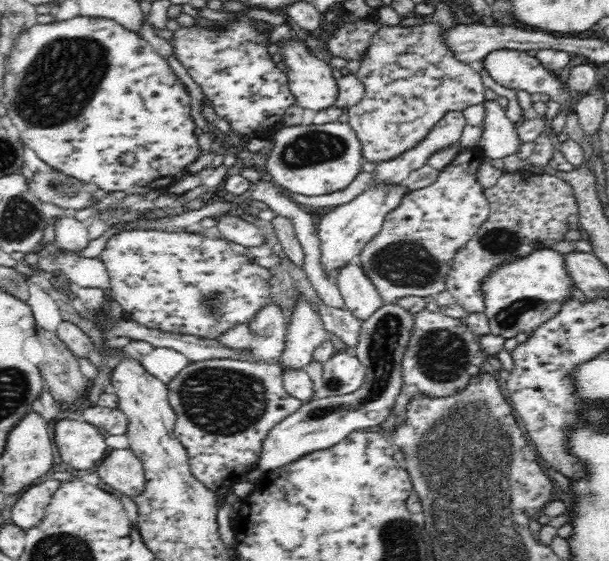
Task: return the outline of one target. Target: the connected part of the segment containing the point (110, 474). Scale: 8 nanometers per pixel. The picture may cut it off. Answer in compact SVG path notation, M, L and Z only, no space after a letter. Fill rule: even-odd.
M109 449L95 468L109 489L136 497L145 488L145 472L140 458L130 449Z

